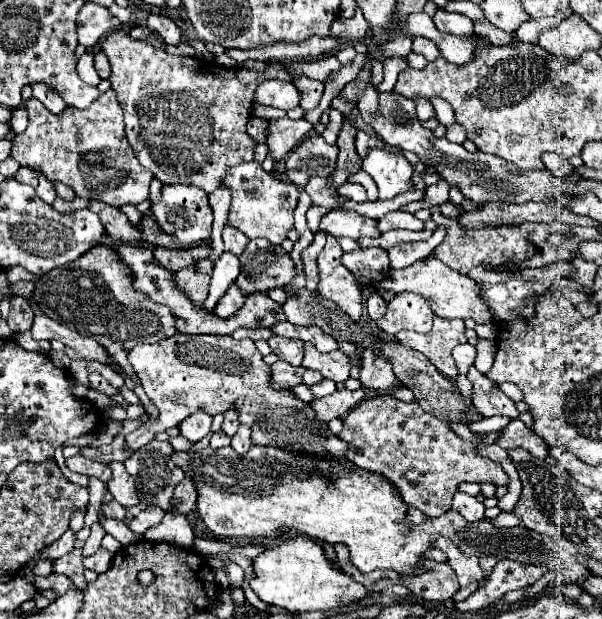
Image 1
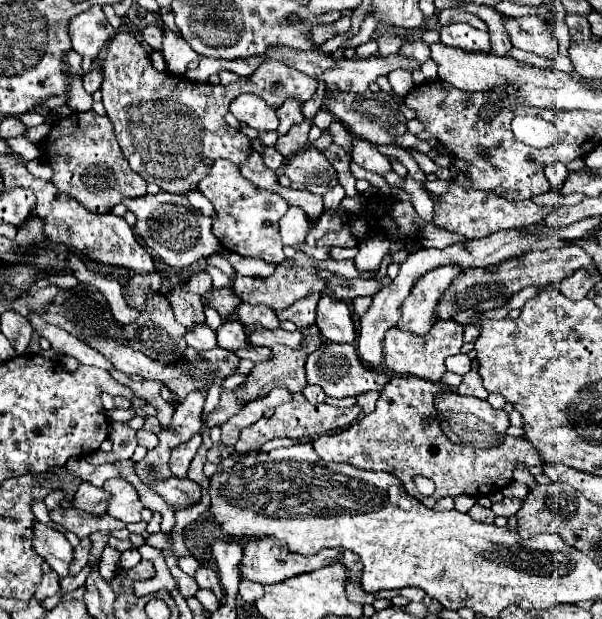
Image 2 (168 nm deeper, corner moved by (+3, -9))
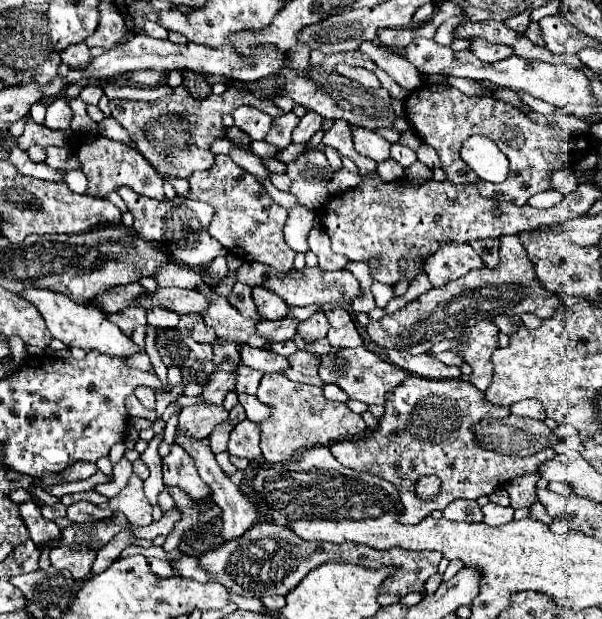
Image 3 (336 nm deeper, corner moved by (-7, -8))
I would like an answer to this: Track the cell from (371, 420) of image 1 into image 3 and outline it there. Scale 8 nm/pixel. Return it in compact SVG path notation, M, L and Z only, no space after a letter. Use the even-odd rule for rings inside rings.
M410 374L388 394L386 412L378 420L376 430L350 442L334 442L330 452L348 468L374 472L394 482L404 504L402 520L408 524L420 522L422 516L432 514L432 510L444 510L456 498L476 500L484 494L492 494L512 478L534 474L542 462L554 458L554 450L540 450L524 458L482 450L474 438L472 424L484 417L510 415L509 406L495 405L485 398L484 392L464 380L428 380ZM422 474L434 474L442 482L442 490L432 502L424 502L414 494L414 484Z

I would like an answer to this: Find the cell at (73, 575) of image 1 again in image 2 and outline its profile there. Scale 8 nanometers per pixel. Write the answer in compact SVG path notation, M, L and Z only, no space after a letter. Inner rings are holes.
M34 521L32 547L60 577L68 575L68 565L72 563L72 545L62 533Z

